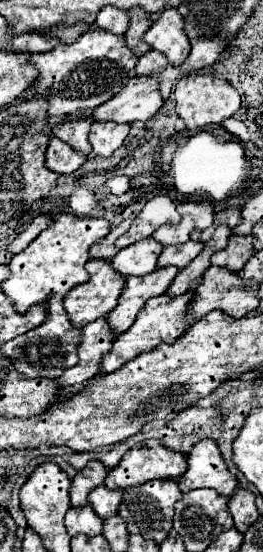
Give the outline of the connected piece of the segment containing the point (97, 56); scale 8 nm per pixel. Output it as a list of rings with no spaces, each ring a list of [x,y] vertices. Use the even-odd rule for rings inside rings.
[[[93,29],[85,31],[69,45],[61,43],[47,53],[33,53],[29,63],[37,69],[37,77],[23,97],[49,97],[49,115],[65,115],[93,109],[111,99],[131,77],[135,77],[137,57],[129,51],[121,35]]]

